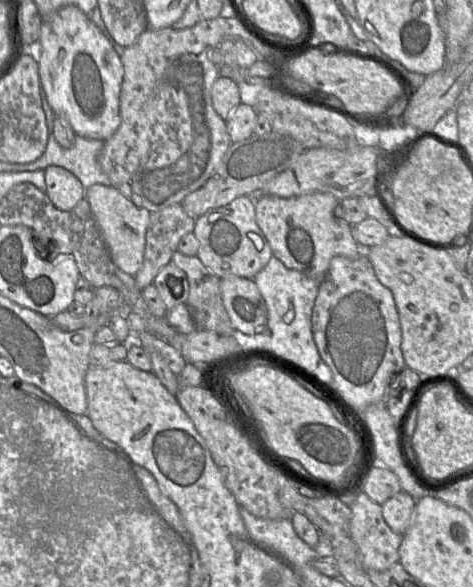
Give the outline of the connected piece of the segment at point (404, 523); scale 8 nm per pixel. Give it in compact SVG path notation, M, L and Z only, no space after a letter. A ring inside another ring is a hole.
M400 491L382 505L382 515L397 534L404 535L412 523L416 501L408 493Z

